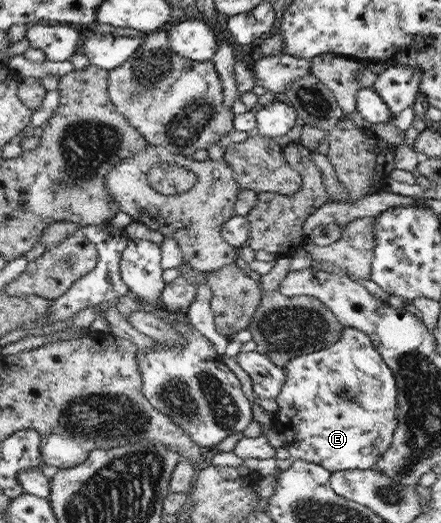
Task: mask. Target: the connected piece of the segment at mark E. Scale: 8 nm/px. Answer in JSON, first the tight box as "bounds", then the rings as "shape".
{"bounds":[275,327,400,472],"shape":[[[344,327],[344,332],[338,342],[334,342],[333,345],[327,346],[325,349],[293,358],[293,360],[285,366],[285,375],[286,380],[276,398],[279,407],[276,412],[278,414],[278,419],[275,423],[280,426],[280,431],[286,435],[284,447],[288,449],[291,456],[295,460],[320,463],[322,467],[328,468],[330,472],[375,469],[384,456],[385,450],[388,450],[389,446],[393,444],[393,436],[397,430],[400,408],[397,403],[397,377],[393,373],[393,369],[385,362],[385,359],[381,357],[373,340],[360,330]]]}

